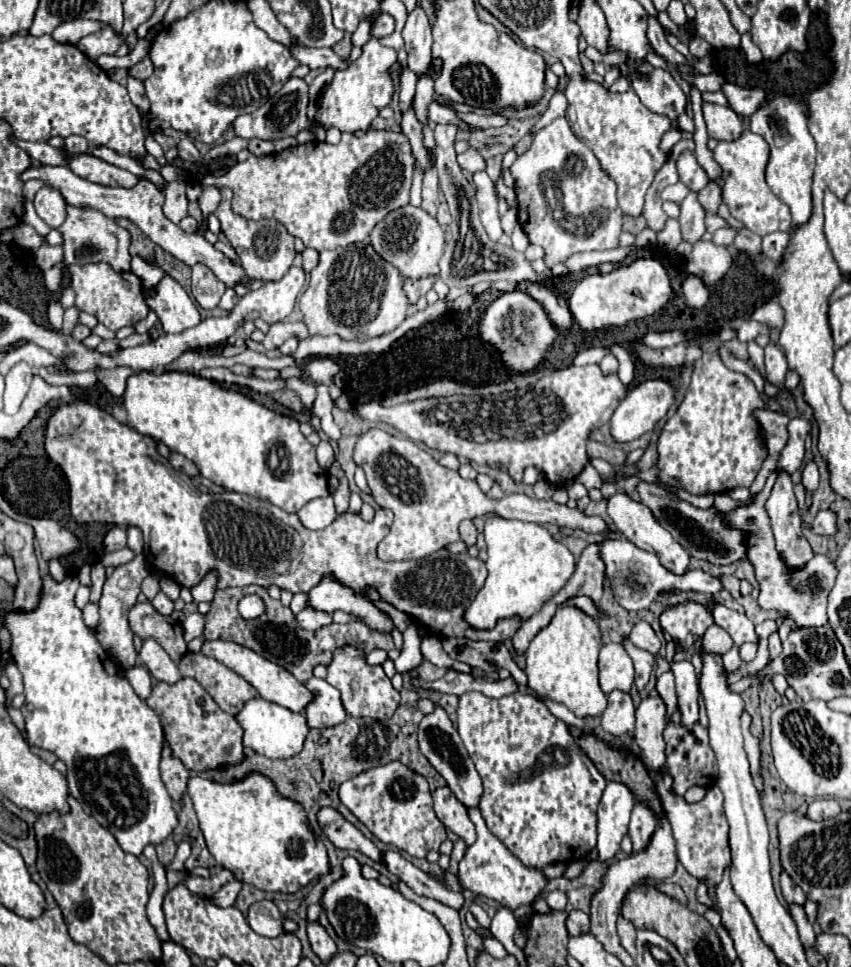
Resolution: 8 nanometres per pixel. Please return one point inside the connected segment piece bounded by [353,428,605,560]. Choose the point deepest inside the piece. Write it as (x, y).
(428, 500)

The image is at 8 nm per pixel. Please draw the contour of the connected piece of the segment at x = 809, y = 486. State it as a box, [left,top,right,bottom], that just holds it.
[803,462,819,492]

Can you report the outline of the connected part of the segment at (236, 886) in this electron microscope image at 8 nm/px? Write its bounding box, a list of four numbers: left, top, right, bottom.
[213,880,241,908]

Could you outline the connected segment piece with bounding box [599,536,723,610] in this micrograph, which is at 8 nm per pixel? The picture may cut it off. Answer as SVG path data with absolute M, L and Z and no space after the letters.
M605 538L599 542L599 556L605 562L605 576L611 582L611 590L615 600L625 610L643 610L653 600L657 600L665 590L695 590L703 594L715 594L723 590L721 582L703 570L689 570L685 576L673 576L667 568L661 568L657 556L637 548L635 544L629 544L629 540L621 538Z

